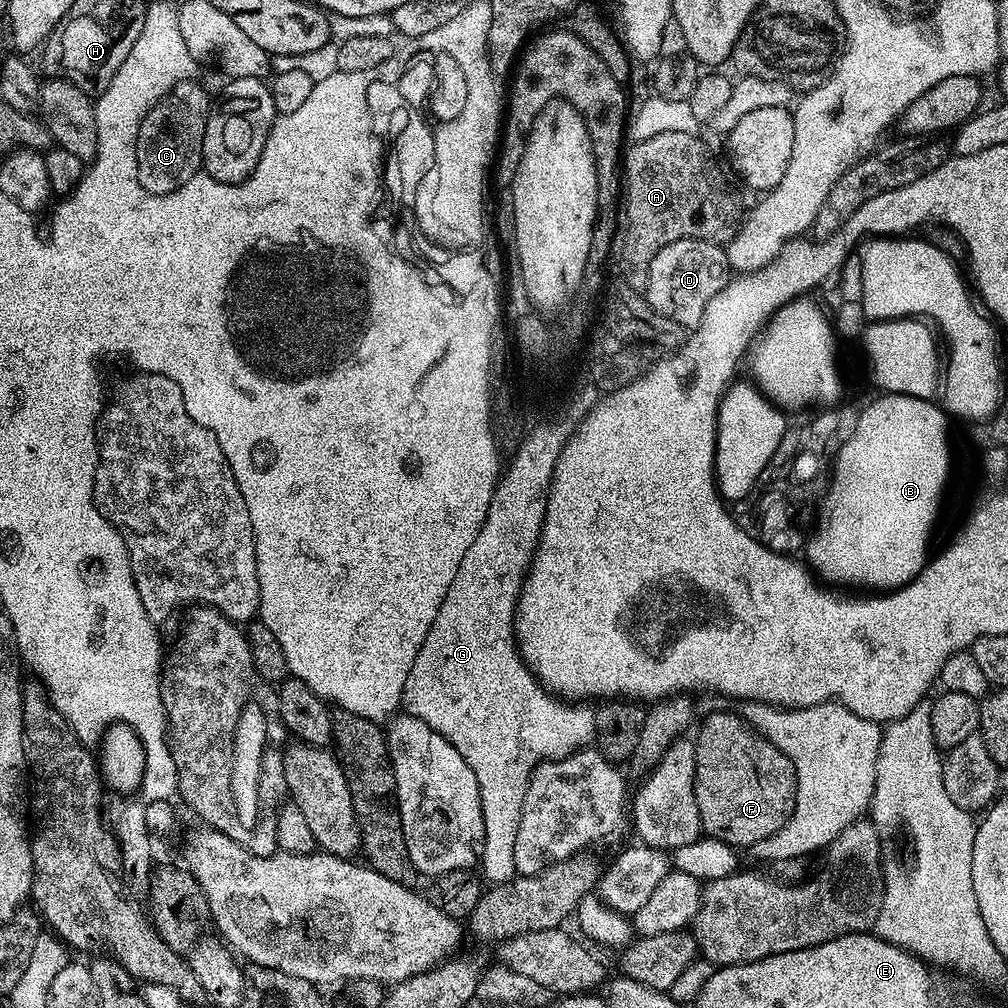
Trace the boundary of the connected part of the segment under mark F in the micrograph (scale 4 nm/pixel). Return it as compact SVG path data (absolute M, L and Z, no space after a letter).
M739 711L712 712L704 721L702 720L699 721L699 724L701 723L700 733L694 736L694 743L696 745L696 801L700 810L703 831L714 836L723 837L733 846L741 846L740 844L750 846L755 840L770 838L770 834L782 830L789 818L794 814L794 806L796 805L796 771L790 762L790 758L777 744L768 740L758 729L753 728Z

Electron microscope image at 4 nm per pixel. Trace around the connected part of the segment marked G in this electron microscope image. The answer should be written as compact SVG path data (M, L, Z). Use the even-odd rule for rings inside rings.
M571 400L565 403L565 408L557 411L559 420L553 420L543 424L540 431L533 433L532 439L524 444L516 462L510 462L503 470L503 475L495 485L492 502L487 505L484 525L475 533L476 536L466 547L466 558L462 558L462 566L458 566L458 574L454 574L454 582L438 610L438 618L434 618L434 626L426 634L426 642L418 650L418 658L414 658L414 666L410 666L410 674L406 678L402 704L411 715L422 718L431 728L438 730L438 734L446 737L452 745L466 758L466 762L474 770L480 786L482 798L482 818L484 819L484 835L482 837L482 852L484 848L484 868L482 876L489 885L504 884L517 875L514 866L514 838L518 835L518 822L522 818L522 806L526 798L528 780L532 777L532 770L545 758L559 758L570 752L577 751L589 743L588 739L596 736L596 708L588 705L588 702L565 702L557 698L541 681L535 672L528 667L528 661L520 655L520 645L516 642L516 609L520 602L520 589L531 569L532 562L536 558L536 550L540 546L540 532L544 529L544 516L548 513L548 494L552 490L552 477L556 475L556 463L560 452L566 447L568 428L572 428L572 416L580 416L584 408L588 408L588 400Z

